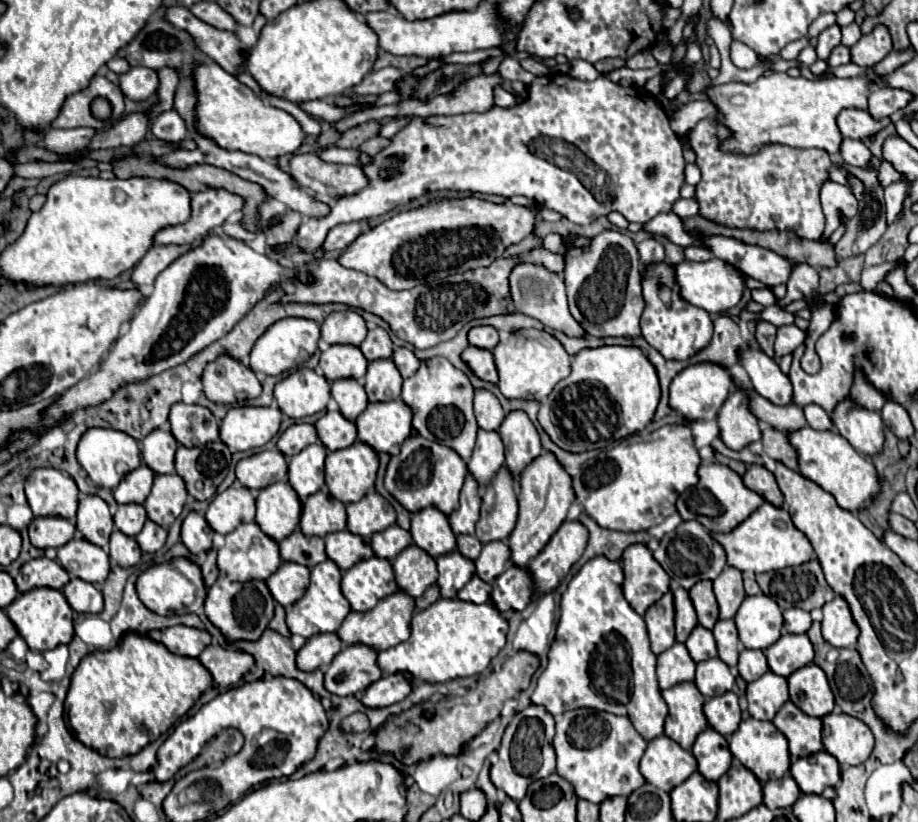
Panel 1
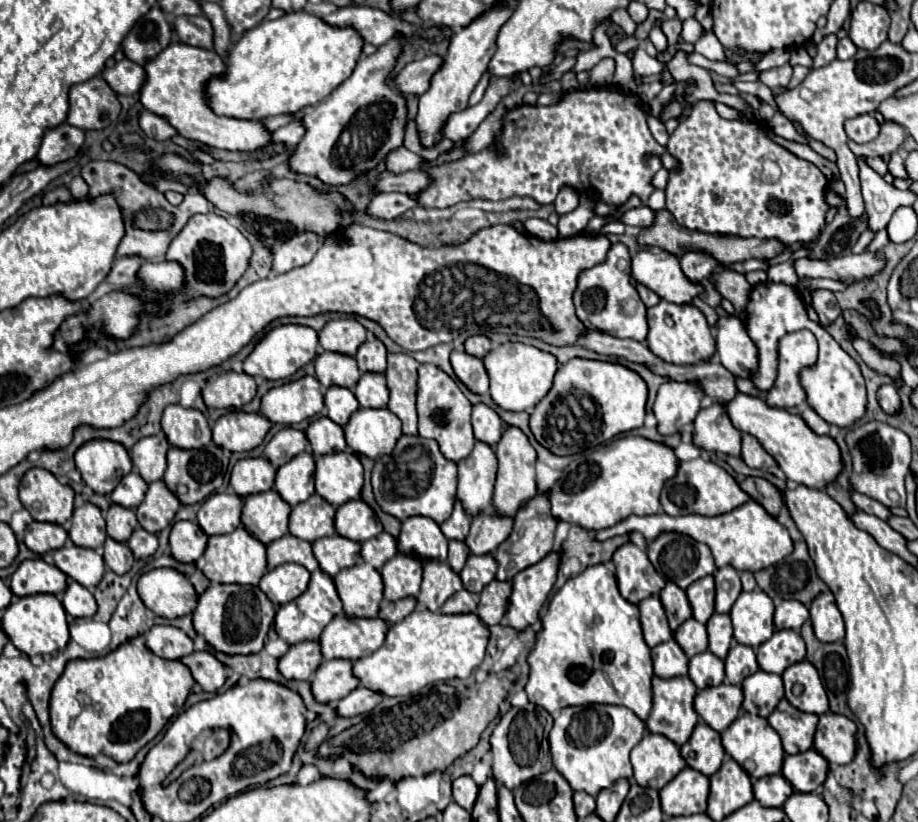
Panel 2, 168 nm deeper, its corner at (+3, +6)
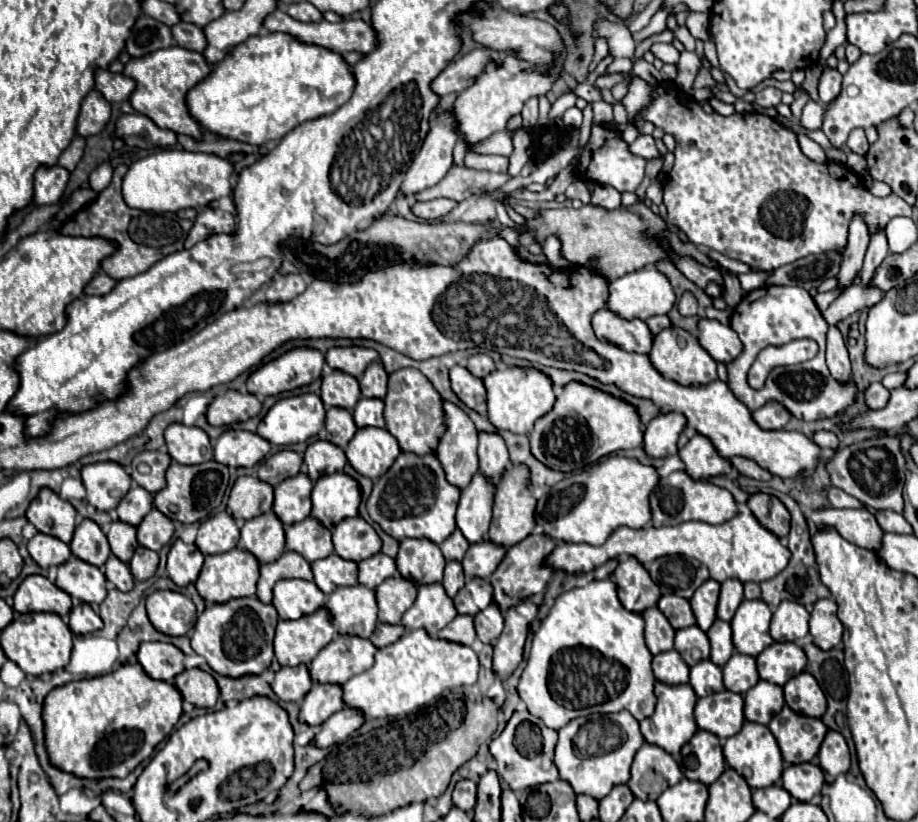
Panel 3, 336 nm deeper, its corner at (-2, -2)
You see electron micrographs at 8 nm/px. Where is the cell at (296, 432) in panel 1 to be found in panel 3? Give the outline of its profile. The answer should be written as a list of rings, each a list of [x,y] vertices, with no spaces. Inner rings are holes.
[[[280,450],[272,454],[264,464],[260,464],[258,478],[270,486],[276,486],[286,478],[300,474],[300,470],[302,470],[302,458],[292,450]]]

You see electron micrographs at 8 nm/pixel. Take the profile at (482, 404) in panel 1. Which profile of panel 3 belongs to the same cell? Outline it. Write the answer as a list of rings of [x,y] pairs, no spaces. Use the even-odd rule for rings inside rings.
[[[486,432],[480,434],[478,458],[480,458],[480,472],[490,480],[490,484],[496,484],[502,478],[506,466],[510,464],[508,448],[498,434]]]

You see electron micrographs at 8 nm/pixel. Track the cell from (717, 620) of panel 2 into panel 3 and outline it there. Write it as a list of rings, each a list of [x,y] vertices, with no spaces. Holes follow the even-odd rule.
[[[716,618],[706,634],[708,634],[708,640],[710,640],[710,660],[716,666],[724,666],[734,652],[730,622]]]

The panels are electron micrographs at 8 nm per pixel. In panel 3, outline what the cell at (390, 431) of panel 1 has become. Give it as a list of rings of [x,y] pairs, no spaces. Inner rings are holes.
[[[362,428],[356,432],[354,440],[350,440],[344,452],[358,474],[376,480],[388,472],[388,468],[398,458],[400,448],[388,430]]]

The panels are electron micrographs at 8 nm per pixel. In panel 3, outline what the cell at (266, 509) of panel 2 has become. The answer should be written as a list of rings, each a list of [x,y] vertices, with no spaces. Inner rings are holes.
[[[274,512],[262,514],[260,518],[246,520],[240,528],[240,542],[238,548],[254,554],[254,558],[264,562],[274,562],[284,554],[284,526],[274,516]]]

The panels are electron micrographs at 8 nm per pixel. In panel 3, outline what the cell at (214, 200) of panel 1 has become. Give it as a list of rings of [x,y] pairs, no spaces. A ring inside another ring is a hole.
[[[126,164],[116,166],[110,186],[104,188],[92,204],[80,210],[76,214],[76,220],[68,220],[60,228],[64,236],[100,236],[116,242],[118,244],[116,252],[100,262],[100,270],[114,280],[122,280],[122,278],[146,272],[146,268],[150,268],[150,264],[158,262],[162,256],[182,250],[184,240],[192,228],[190,220],[176,218],[176,214],[154,214],[154,212],[142,212],[126,206],[120,190],[122,178],[126,172],[128,172]]]

